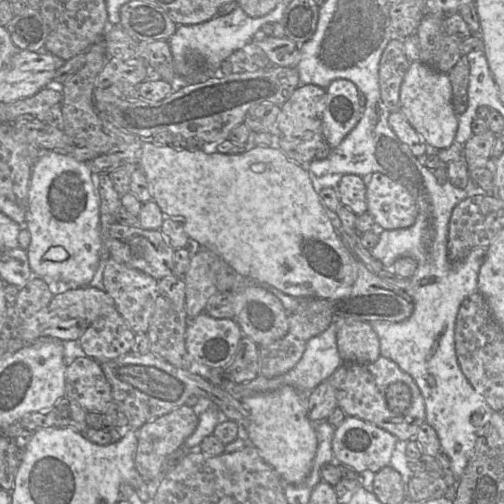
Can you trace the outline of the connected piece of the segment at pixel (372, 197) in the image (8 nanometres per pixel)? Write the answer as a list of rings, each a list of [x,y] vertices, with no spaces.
[[[380,172],[362,179],[366,185],[367,213],[382,229],[403,229],[414,223],[416,205],[404,186]]]

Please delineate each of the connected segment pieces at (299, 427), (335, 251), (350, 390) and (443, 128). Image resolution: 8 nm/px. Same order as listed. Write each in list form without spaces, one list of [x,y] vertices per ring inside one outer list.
[[[282,386],[240,399],[247,410],[247,440],[284,483],[295,486],[303,484],[309,476],[318,447],[315,424],[307,416],[305,395],[292,386]]]
[[[145,141],[142,146],[138,167],[144,173],[149,184],[152,201],[159,206],[164,216],[183,217],[183,227],[188,237],[217,254],[238,274],[256,280],[259,283],[269,284],[286,295],[300,299],[320,298],[334,300],[340,298],[345,294],[346,288],[350,287],[356,280],[355,261],[339,242],[323,204],[321,204],[321,199],[313,188],[308,172],[301,167],[301,164],[291,161],[280,149],[256,146],[236,155],[219,152],[206,154],[202,150],[190,151],[186,149],[178,151],[167,146],[156,146],[150,141]]]
[[[380,356],[374,363],[343,362],[326,381],[335,389],[338,407],[347,416],[373,424],[399,441],[414,439],[421,425],[426,423],[425,401],[418,386],[390,359]]]
[[[421,61],[411,62],[400,87],[400,108],[426,146],[440,150],[455,142],[458,116],[452,106],[452,87],[446,73],[439,72]]]

